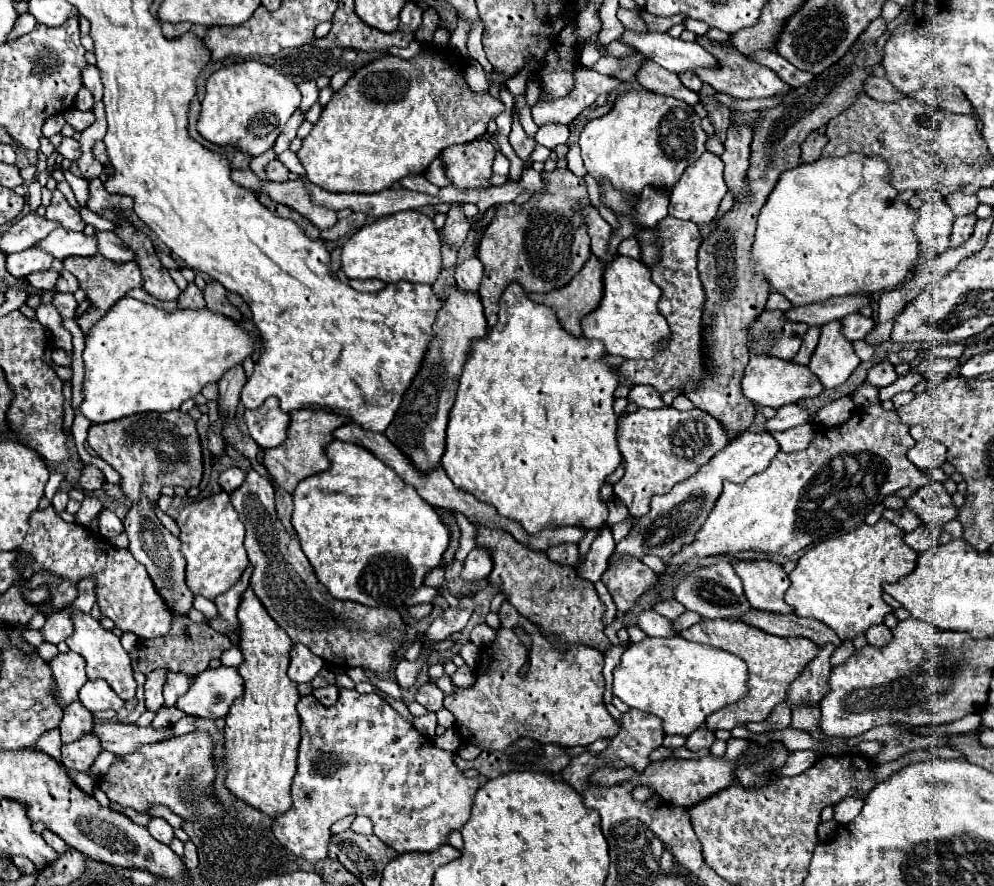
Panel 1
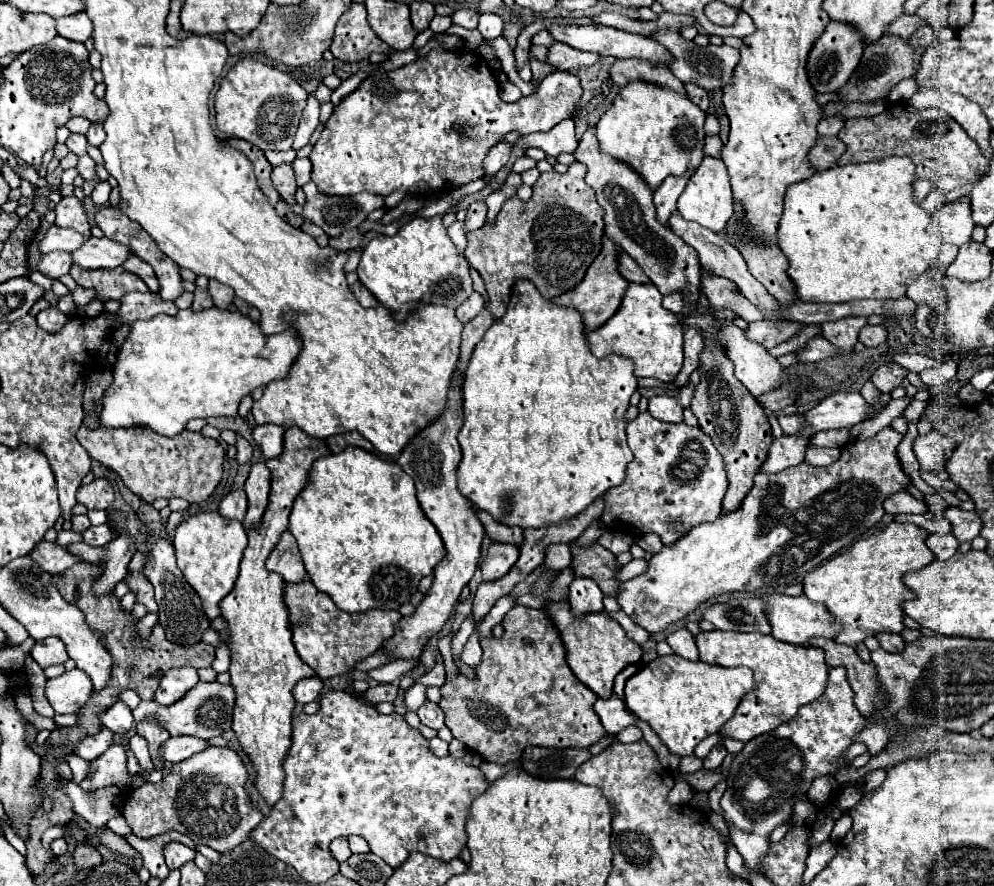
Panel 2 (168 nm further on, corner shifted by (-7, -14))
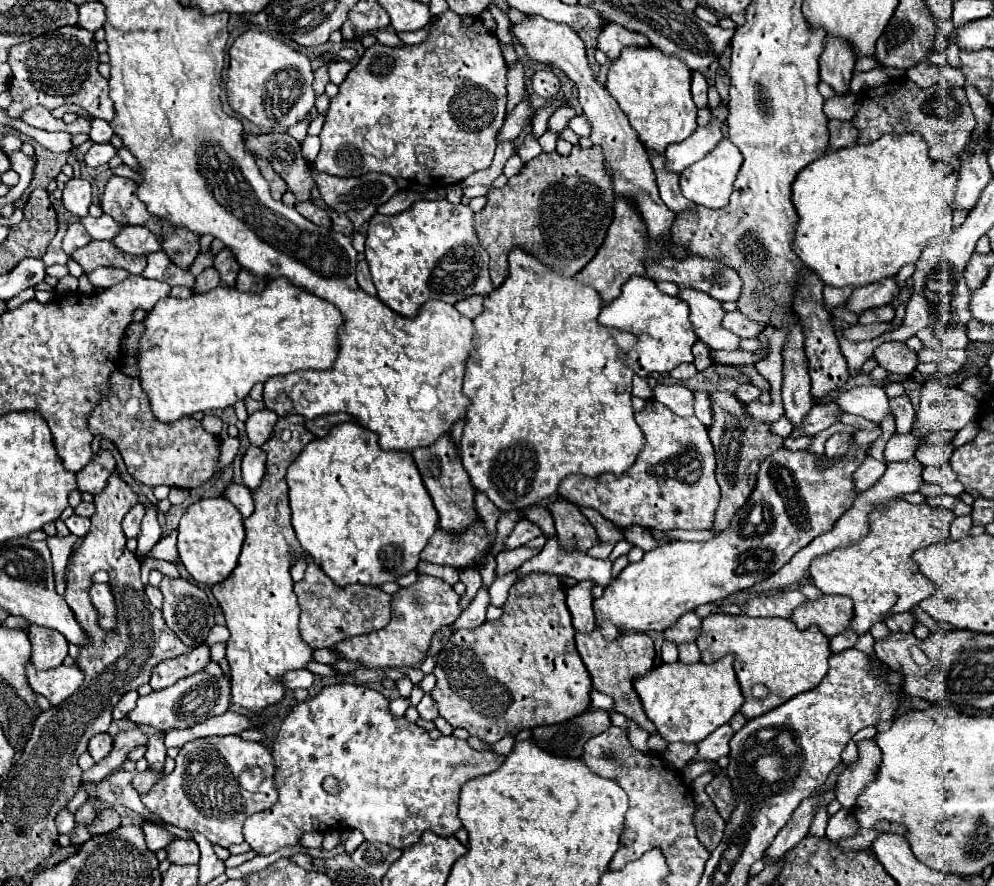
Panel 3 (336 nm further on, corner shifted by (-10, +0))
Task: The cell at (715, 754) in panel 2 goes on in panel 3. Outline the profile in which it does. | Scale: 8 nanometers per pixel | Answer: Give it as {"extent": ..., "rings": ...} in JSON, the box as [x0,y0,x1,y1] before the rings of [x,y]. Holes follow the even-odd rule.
{"extent":[695,725,733,761],"rings":[[[721,725],[719,729],[715,729],[709,737],[705,737],[697,747],[697,755],[695,755],[695,761],[705,761],[705,759],[711,759],[711,761],[717,761],[719,757],[727,755],[729,753],[729,739],[733,737],[733,729],[729,725]]]}

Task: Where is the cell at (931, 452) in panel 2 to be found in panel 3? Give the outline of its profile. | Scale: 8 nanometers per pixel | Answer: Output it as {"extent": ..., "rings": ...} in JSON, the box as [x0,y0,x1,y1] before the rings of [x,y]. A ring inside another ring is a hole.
{"extent":[915,379,977,437],"rings":[[[929,379],[921,389],[921,407],[915,413],[915,427],[923,437],[935,433],[957,433],[977,415],[977,399],[959,387]]]}

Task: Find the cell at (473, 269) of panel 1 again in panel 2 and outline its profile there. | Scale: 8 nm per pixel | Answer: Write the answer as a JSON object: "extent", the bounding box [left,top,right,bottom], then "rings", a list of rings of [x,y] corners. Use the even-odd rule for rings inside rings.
{"extent":[456,293,484,323],"rings":[[[474,293],[470,299],[466,299],[466,301],[456,309],[456,317],[458,317],[460,323],[468,323],[468,321],[472,321],[482,309],[484,309],[484,299],[482,299],[482,295]]]}

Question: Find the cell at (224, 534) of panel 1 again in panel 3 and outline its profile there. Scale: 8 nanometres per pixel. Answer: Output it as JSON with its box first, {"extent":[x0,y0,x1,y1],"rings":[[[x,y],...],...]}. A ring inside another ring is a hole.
{"extent":[177,499,245,585],"rings":[[[201,499],[187,507],[179,521],[179,541],[177,551],[187,567],[189,575],[201,585],[217,585],[225,581],[237,565],[243,541],[245,541],[245,527],[243,517],[237,507],[233,507],[227,499]]]}

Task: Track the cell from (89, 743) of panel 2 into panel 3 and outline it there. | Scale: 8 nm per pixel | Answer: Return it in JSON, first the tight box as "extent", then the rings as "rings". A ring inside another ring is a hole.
{"extent":[89,733,113,761],"rings":[[[99,733],[89,741],[89,753],[95,761],[101,761],[112,749],[113,738],[109,733]]]}

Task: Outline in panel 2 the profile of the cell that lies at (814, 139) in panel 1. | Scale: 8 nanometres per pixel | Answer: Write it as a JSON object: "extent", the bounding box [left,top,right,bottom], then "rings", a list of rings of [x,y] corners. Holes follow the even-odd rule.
{"extent":[808,137,846,171],"rings":[[[818,137],[816,145],[810,149],[808,159],[816,167],[816,171],[834,167],[836,161],[844,155],[846,147],[838,137]]]}

